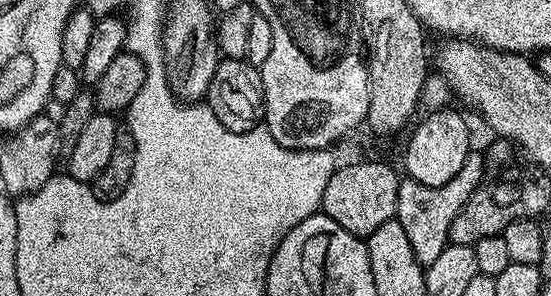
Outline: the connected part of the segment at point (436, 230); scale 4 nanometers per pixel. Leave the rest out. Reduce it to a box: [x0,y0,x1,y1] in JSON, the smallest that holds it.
[402,151,484,267]

